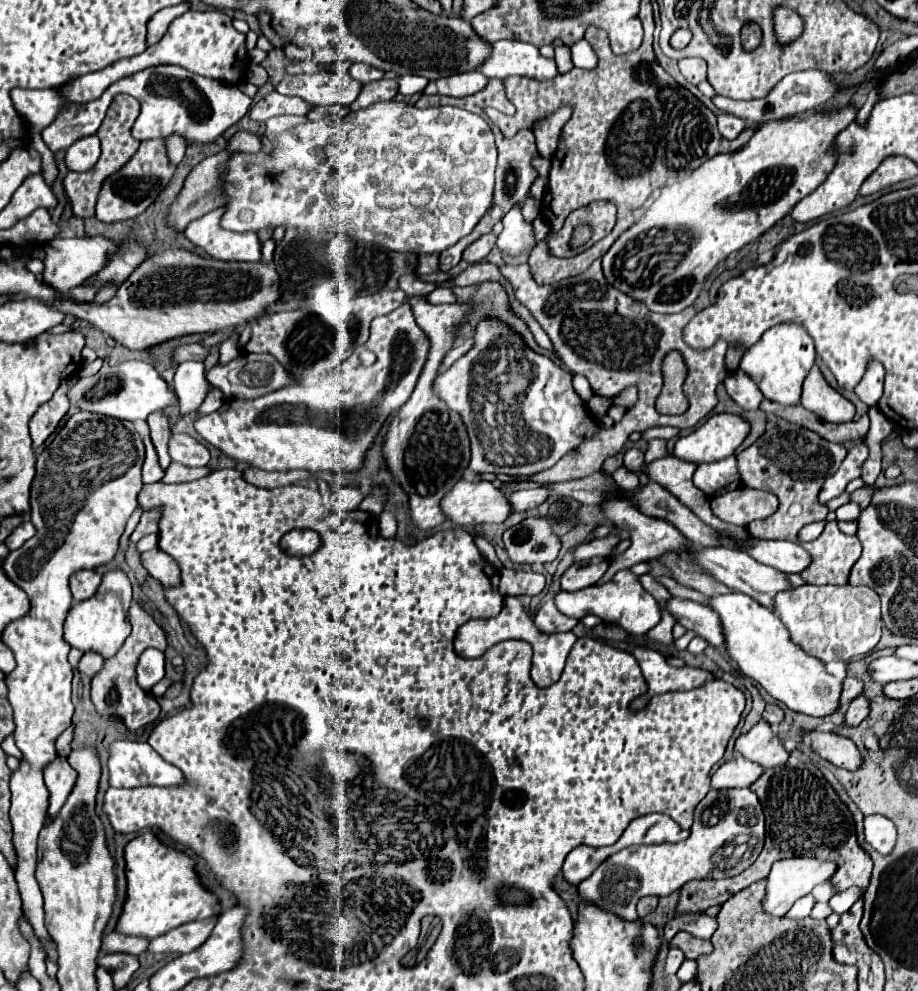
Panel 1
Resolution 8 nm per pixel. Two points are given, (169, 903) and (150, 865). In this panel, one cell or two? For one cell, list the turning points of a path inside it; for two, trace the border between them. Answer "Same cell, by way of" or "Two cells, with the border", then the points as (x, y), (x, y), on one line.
Same cell, by way of (150, 886)

